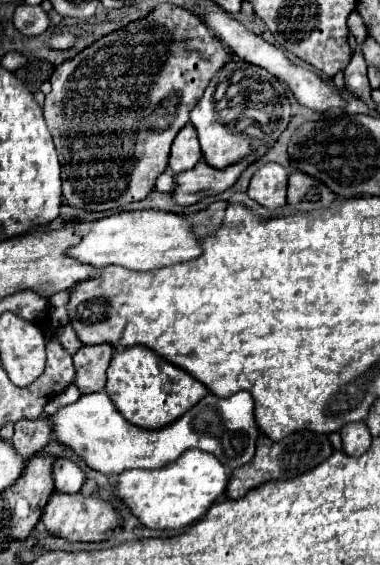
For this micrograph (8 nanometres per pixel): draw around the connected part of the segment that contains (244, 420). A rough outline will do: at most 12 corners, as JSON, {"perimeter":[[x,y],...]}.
{"perimeter":[[106,391],[54,413],[56,439],[104,475],[192,447],[228,471],[254,457],[254,399],[208,393],[160,429]]}

